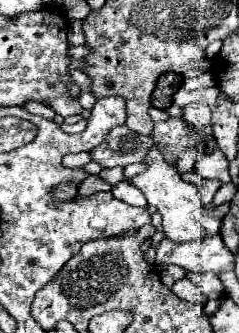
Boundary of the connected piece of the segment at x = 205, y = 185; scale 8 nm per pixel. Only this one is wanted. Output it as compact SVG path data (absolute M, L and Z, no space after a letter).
M186 172L182 178L184 178L186 182L192 182L194 186L198 186L198 192L200 192L200 196L202 196L202 206L208 206L208 204L212 202L214 194L218 192L218 188L222 186L222 182L218 182L218 180L202 180L202 178L198 178L198 174L194 174L194 172Z

